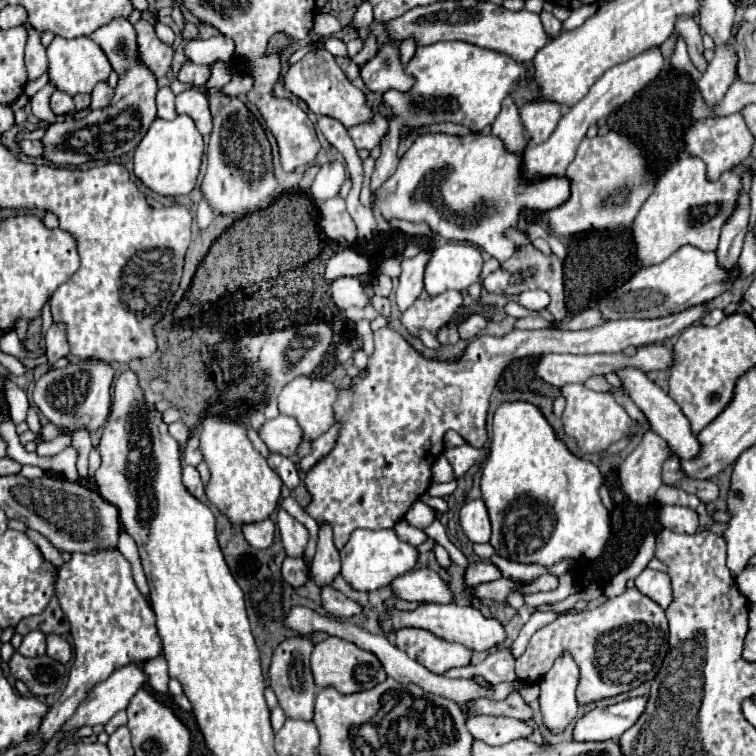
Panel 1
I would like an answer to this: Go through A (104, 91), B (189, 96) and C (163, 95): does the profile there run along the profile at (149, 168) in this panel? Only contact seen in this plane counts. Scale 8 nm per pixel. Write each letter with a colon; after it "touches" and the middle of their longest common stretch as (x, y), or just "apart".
A: apart
B: touches (194, 124)
C: touches (167, 119)

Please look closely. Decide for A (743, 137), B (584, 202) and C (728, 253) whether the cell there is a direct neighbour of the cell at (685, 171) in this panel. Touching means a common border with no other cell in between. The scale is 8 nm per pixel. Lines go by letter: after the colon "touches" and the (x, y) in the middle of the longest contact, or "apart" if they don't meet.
A: touches (705, 166)
B: touches (644, 202)
C: touches (731, 215)

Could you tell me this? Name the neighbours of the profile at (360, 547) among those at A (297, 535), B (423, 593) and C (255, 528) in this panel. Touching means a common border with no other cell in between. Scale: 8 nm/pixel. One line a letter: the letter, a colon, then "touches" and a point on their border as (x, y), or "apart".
A: apart
B: touches (400, 575)
C: apart

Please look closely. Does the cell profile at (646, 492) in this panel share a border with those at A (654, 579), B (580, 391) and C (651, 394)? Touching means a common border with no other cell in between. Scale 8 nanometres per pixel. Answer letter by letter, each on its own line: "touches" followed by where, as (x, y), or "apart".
A: apart
B: touches (624, 409)
C: touches (647, 419)

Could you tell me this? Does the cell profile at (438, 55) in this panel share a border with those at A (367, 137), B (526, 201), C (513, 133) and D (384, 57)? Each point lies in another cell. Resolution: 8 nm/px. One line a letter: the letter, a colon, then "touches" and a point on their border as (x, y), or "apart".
A: touches (384, 132)
B: touches (389, 177)
C: touches (499, 111)
D: touches (399, 89)

